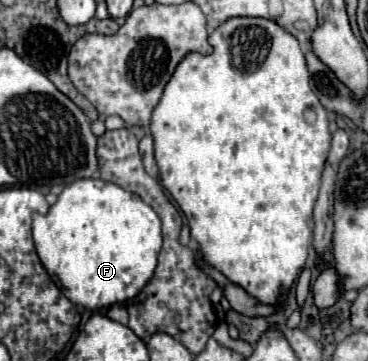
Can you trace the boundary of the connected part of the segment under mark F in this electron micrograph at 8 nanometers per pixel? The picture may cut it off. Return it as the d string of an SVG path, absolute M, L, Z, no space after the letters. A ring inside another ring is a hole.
M83 178L65 186L45 216L33 218L33 242L41 264L73 304L89 310L105 310L113 304L133 300L151 280L161 252L161 220L137 194L99 178Z

